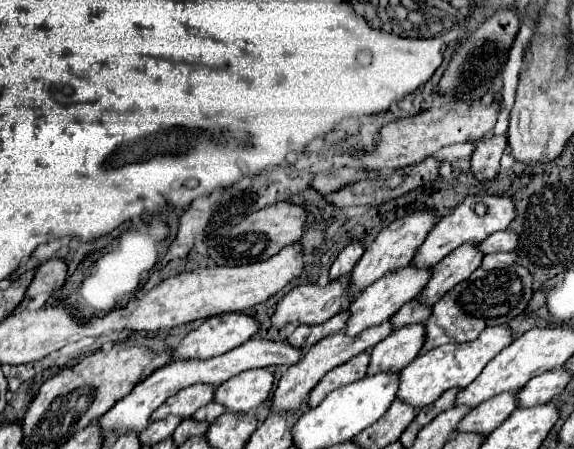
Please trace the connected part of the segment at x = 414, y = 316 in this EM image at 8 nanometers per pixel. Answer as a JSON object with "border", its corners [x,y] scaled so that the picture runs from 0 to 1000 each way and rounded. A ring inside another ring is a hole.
{"border":[[[723,666],[706,675],[685,706],[681,706],[681,724],[685,733],[699,733],[706,724],[723,724],[723,719],[737,719],[744,715],[744,702],[751,702],[751,684],[733,684],[723,679]]]}

